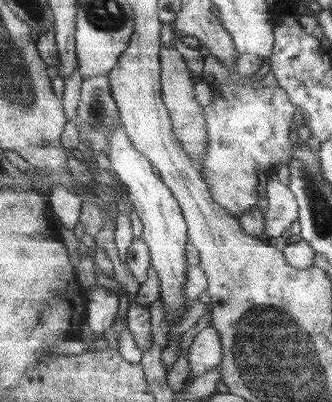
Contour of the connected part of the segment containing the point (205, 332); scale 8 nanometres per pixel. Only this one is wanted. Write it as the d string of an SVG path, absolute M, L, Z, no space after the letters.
M212 325L205 327L193 339L188 349L189 379L202 377L219 368L222 361L220 333Z

